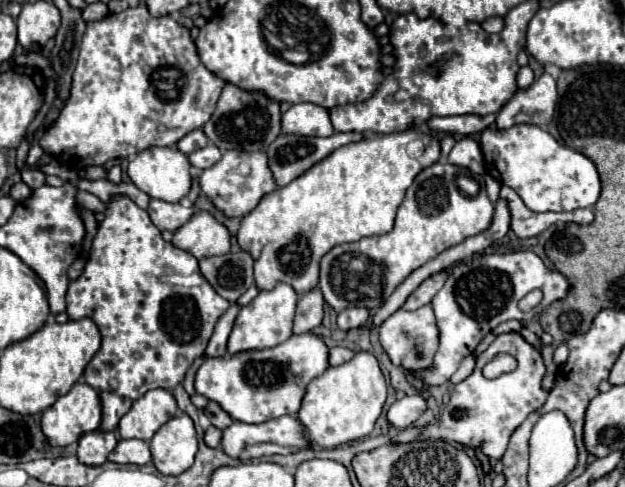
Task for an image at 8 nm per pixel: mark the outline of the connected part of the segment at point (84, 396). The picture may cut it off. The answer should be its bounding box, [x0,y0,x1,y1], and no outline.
[42,382,102,446]

